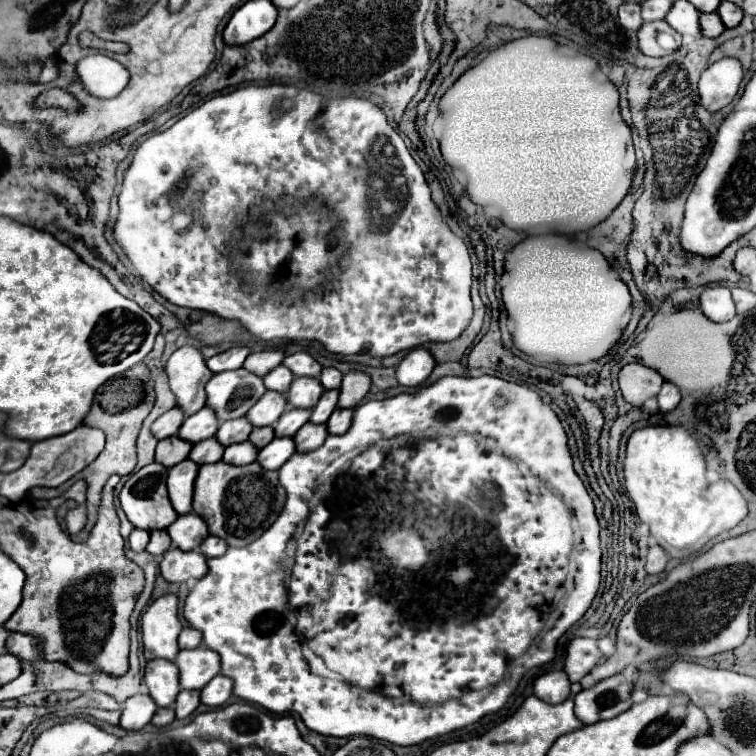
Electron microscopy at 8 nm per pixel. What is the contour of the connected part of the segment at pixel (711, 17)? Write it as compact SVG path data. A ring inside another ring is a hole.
M703 13L701 15L701 29L705 37L719 37L727 27L719 19L717 13Z

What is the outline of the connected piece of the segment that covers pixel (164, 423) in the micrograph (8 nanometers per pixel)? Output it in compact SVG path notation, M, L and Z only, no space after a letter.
M173 407L171 411L163 413L153 425L151 425L151 431L157 439L165 439L165 437L171 437L171 435L177 435L179 427L183 425L185 421L185 415L183 411L179 411L177 407Z

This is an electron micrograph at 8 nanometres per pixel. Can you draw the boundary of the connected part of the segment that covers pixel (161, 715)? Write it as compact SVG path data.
M165 707L165 709L157 709L157 713L153 715L151 723L157 725L157 727L165 727L165 725L169 725L173 719L175 719L173 707Z

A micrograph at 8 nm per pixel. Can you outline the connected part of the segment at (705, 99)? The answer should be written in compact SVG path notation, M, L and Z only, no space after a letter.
M733 57L719 59L711 67L707 67L699 79L699 95L701 105L707 111L719 111L729 105L743 81L741 63Z

